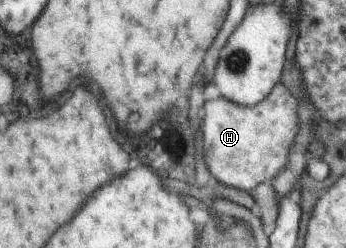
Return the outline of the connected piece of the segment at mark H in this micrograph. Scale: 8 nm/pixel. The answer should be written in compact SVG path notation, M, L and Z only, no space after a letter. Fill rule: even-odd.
M281 81L273 86L263 101L254 106L244 106L219 96L216 99L205 101L201 114L202 155L211 172L211 177L219 184L246 192L251 191L261 182L271 181L281 169L286 167L290 150L302 130L302 119L298 114L298 101L292 91Z

